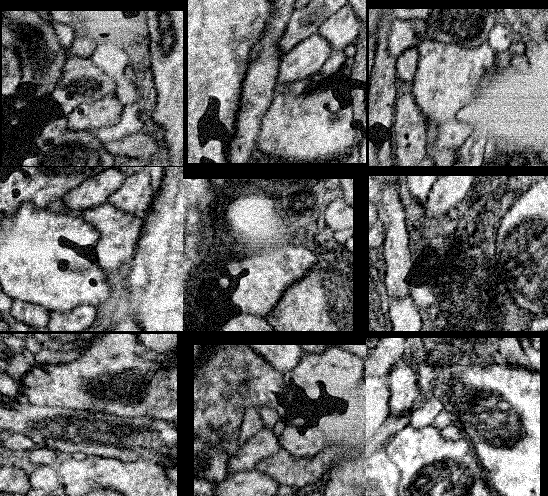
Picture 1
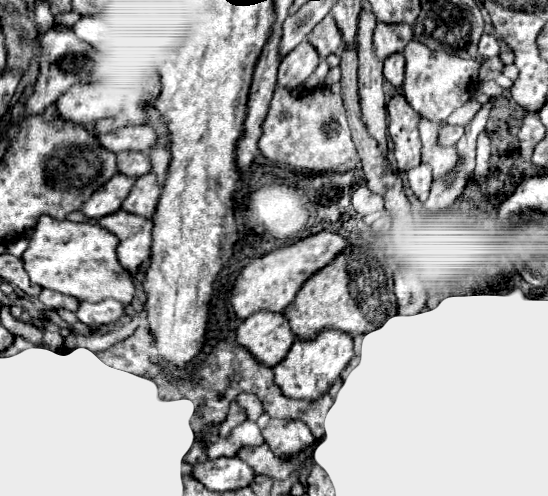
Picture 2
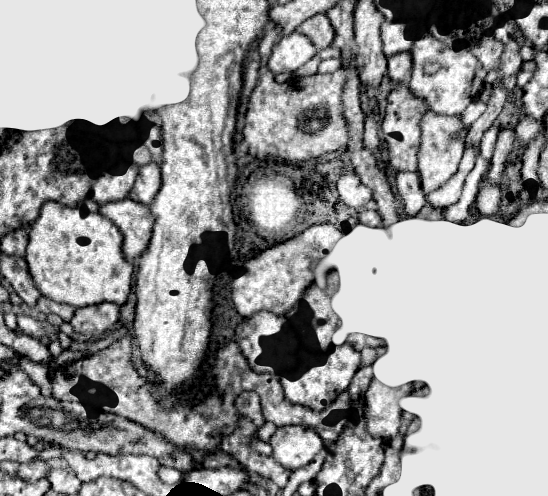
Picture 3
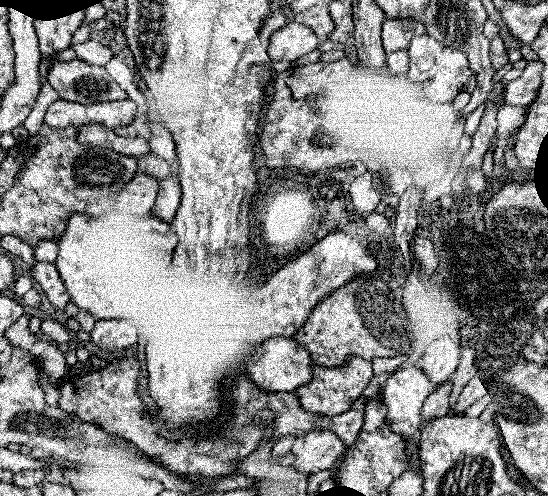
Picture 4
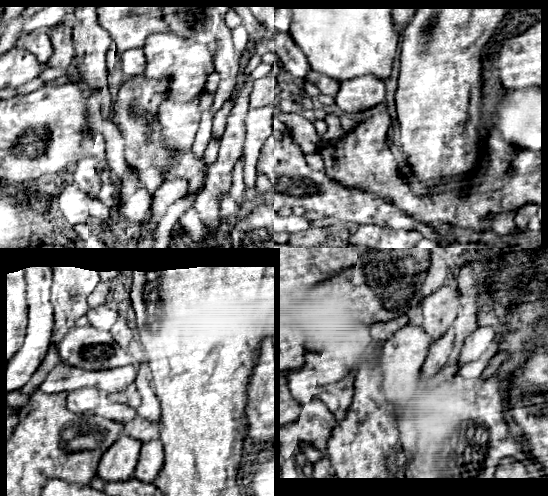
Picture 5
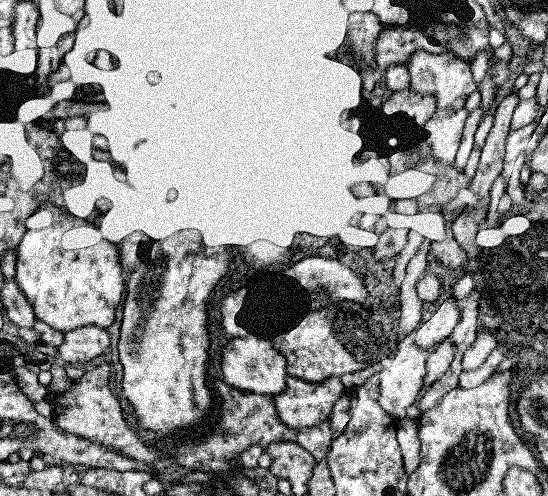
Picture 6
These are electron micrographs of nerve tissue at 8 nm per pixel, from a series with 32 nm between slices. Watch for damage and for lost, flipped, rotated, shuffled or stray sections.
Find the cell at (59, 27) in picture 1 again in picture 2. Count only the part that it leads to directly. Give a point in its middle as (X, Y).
(44, 19)

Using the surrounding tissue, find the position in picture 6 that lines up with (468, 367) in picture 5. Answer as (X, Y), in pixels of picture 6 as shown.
(468, 379)

